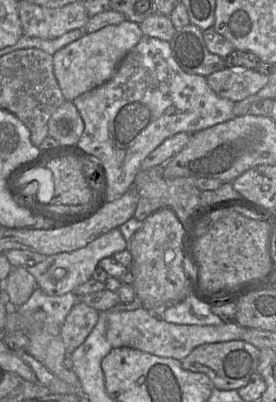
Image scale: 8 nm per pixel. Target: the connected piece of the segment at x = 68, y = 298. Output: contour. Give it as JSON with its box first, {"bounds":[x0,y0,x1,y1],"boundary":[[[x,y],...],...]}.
{"bounds":[18,287,78,326],"boundary":[[[37,287],[30,298],[18,308],[18,312],[34,313],[37,309],[42,309],[62,326],[78,300],[78,296],[74,292],[68,292],[61,296],[49,296]]]}

